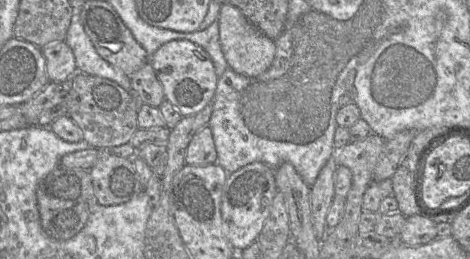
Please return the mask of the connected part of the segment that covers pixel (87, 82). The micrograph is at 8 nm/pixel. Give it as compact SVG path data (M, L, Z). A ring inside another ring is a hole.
M77 71L71 78L68 116L81 129L91 148L107 150L128 144L139 129L137 103L132 93L116 82Z

